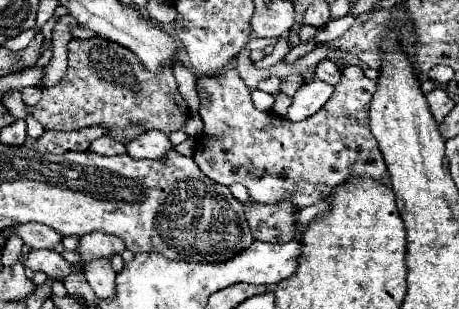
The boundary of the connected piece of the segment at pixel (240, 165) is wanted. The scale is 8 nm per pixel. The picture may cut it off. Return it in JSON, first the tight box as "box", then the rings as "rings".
{"box":[193,66,389,232],"rings":[[[347,66],[329,102],[317,114],[301,122],[289,122],[271,112],[257,110],[253,106],[251,92],[239,78],[237,70],[223,70],[217,74],[217,78],[199,78],[197,92],[201,98],[199,116],[203,120],[203,134],[197,138],[193,154],[197,166],[217,184],[243,184],[249,190],[253,202],[277,204],[279,200],[291,200],[297,208],[297,232],[303,232],[315,216],[329,210],[331,190],[345,182],[349,176],[367,176],[389,182],[387,166],[369,128],[369,102],[375,92],[375,82],[365,78],[363,68],[359,66]]]}

